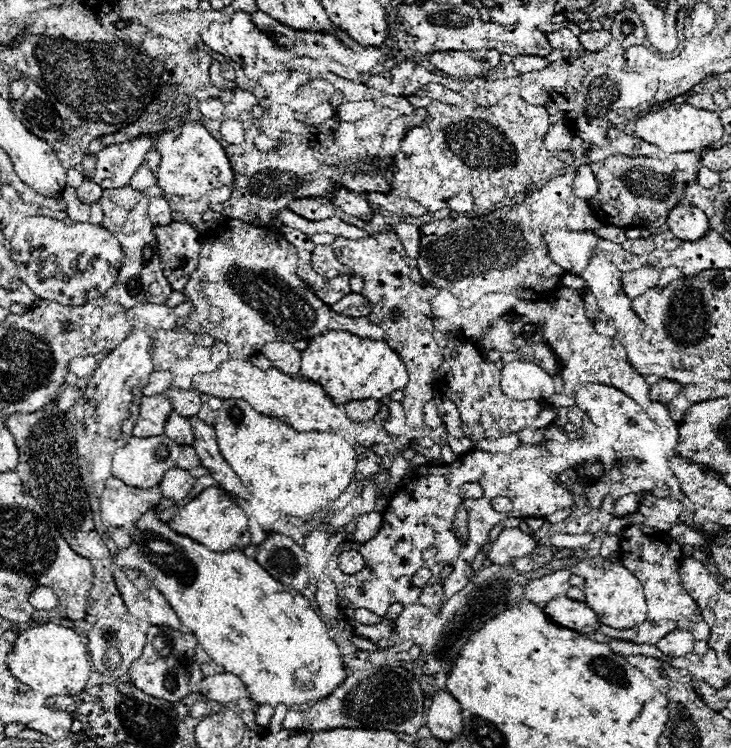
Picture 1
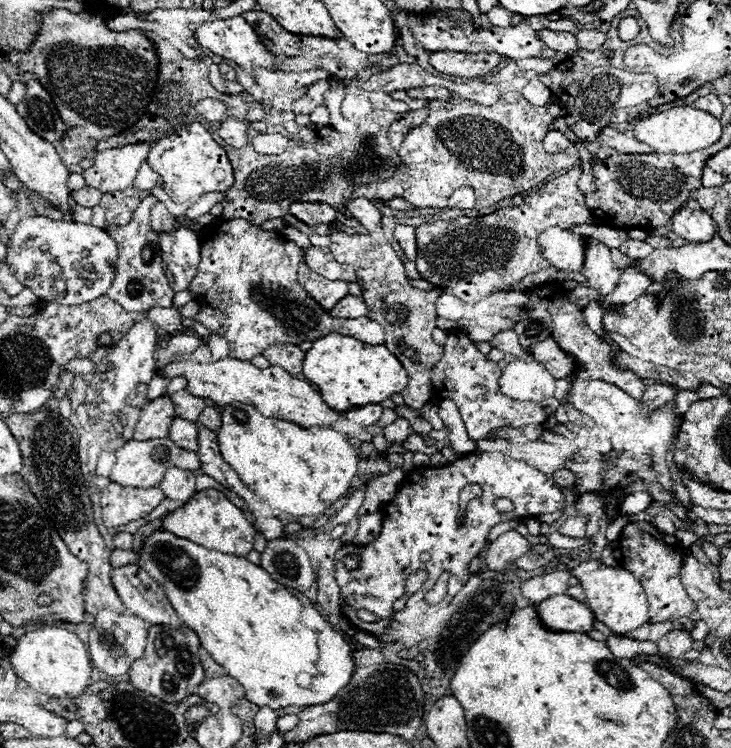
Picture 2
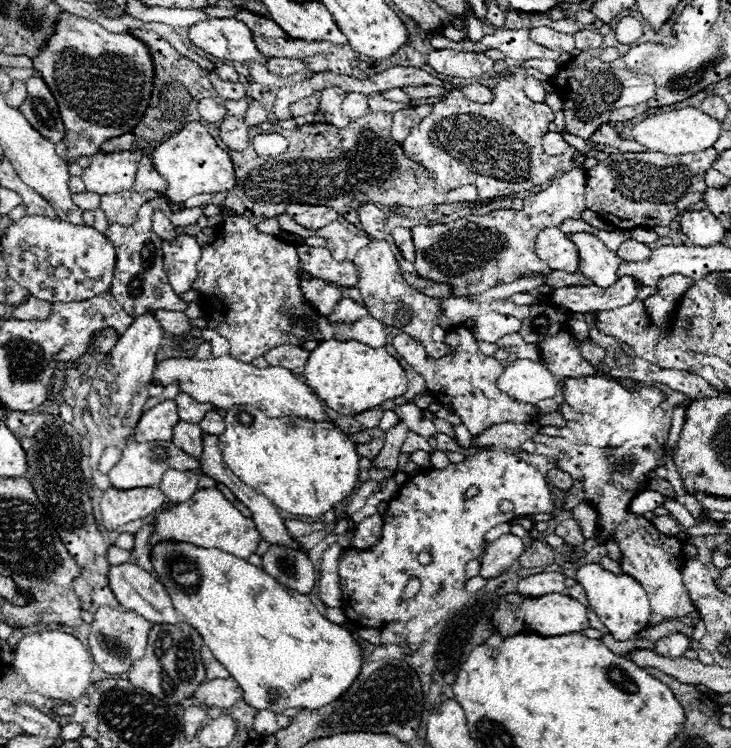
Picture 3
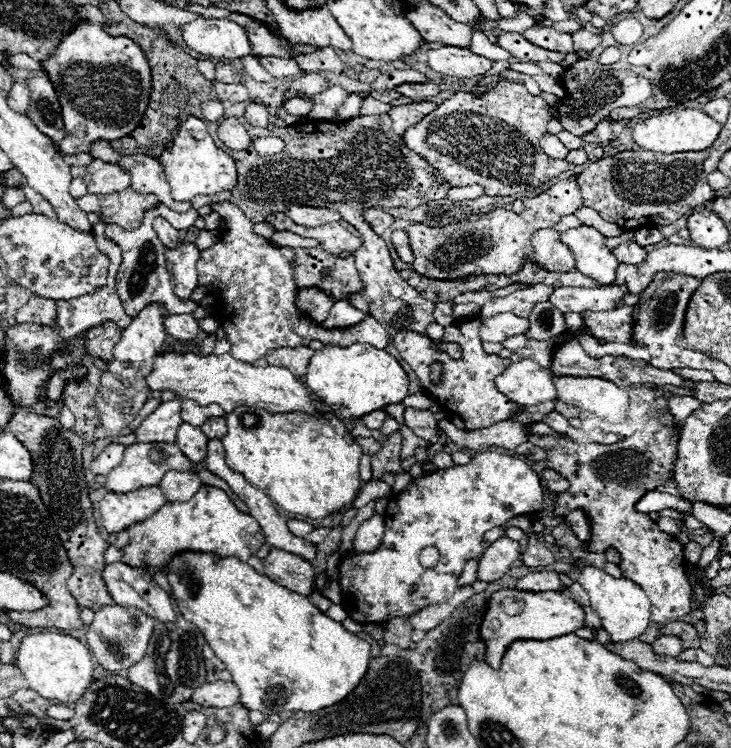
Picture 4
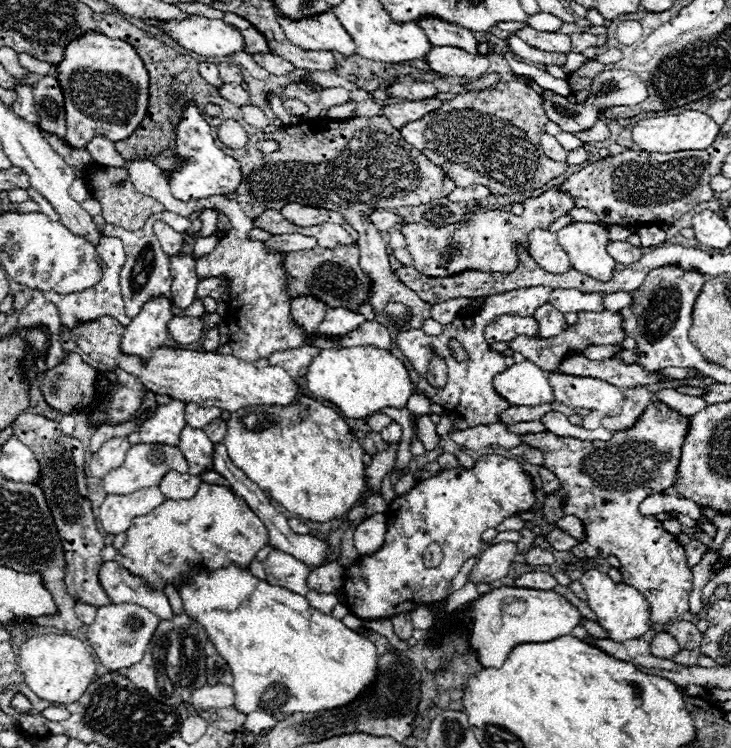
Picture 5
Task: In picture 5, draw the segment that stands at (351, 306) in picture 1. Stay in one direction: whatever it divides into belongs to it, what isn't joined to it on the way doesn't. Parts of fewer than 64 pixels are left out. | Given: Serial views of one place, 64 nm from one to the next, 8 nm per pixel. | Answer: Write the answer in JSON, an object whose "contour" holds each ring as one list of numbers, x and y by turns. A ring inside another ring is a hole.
{"contour":[[330,308,326,312,324,322,318,326,320,336,346,336,354,328,358,328,366,318,360,312,352,312,348,308]]}

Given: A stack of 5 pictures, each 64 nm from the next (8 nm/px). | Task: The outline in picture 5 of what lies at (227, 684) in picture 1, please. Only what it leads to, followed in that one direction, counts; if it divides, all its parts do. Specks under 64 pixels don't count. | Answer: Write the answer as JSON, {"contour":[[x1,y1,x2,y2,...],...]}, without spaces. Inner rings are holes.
{"contour":[[206,684,202,688,196,688,190,696,190,704,196,710,212,710,212,708,226,708,234,704,234,688,226,686,226,684]]}

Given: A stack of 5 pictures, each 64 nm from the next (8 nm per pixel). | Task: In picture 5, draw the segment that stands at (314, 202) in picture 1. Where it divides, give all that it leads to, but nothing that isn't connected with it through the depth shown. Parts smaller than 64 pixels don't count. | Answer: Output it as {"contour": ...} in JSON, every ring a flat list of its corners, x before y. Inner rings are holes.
{"contour":[[286,204,286,208,282,210,282,216,296,226,316,226,316,224,324,224,324,222,342,224,344,222,344,218,332,210,300,206,300,204]]}

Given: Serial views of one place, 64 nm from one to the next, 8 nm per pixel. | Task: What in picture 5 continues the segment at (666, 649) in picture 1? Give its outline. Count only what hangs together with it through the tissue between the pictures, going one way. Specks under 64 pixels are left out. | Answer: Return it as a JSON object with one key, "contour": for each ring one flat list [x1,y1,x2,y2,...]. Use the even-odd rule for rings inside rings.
{"contour":[[660,632,650,642,650,652,652,652,652,656,658,656,658,658,672,658,674,654,680,652,680,646,678,646,678,642,676,642,674,636,670,636,666,632]]}

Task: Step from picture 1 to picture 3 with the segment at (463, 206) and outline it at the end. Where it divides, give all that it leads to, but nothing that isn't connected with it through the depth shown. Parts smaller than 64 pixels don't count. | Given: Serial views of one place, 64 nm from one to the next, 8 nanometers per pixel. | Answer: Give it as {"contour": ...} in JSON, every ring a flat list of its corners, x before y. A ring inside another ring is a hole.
{"contour":[[460,186,448,192,446,202,448,204,456,204,456,202,474,202,478,198,478,192,474,186]]}

